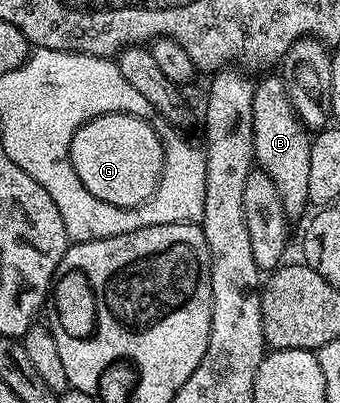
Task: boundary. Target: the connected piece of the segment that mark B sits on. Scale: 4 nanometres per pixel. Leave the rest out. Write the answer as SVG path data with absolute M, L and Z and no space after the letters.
M281 77L266 78L255 85L252 96L252 136L254 137L254 161L260 169L272 176L276 192L280 192L282 207L287 215L294 216L307 209L308 156L312 134L303 126L290 103L285 81Z

